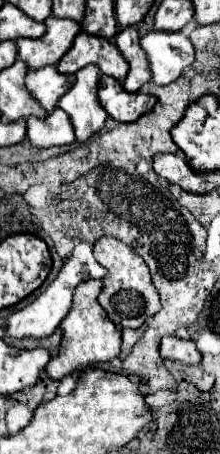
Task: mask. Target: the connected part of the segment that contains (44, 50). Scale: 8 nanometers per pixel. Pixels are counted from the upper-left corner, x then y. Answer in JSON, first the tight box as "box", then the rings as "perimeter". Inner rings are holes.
{"box":[17,16,81,70],"perimeter":[[[49,16],[45,20],[47,32],[45,36],[31,40],[31,38],[19,38],[17,50],[19,58],[27,64],[27,70],[37,70],[43,66],[57,64],[63,54],[73,46],[75,36],[81,32],[81,24],[69,18],[53,18]]]}

